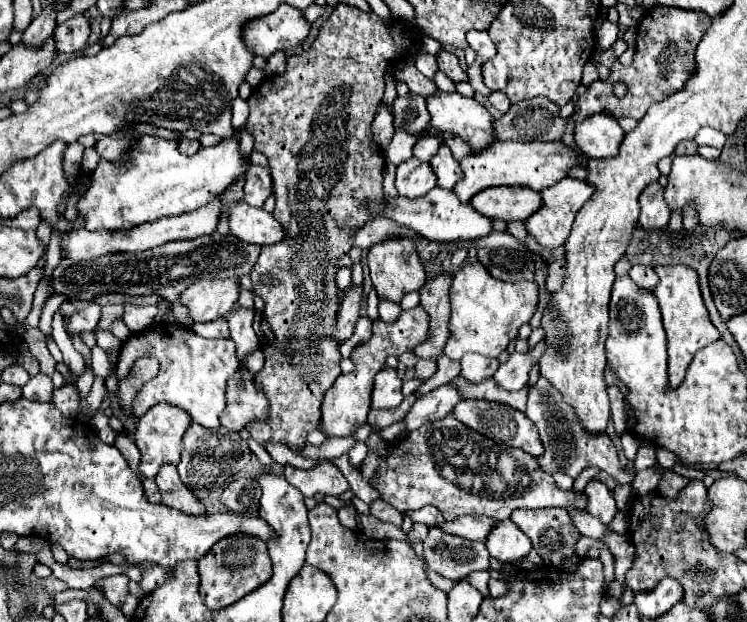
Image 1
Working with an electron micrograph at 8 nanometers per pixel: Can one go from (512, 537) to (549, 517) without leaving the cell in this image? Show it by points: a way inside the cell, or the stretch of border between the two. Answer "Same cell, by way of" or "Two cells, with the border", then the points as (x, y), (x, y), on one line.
Two cells, with the border (510, 519), (528, 536), (533, 548)

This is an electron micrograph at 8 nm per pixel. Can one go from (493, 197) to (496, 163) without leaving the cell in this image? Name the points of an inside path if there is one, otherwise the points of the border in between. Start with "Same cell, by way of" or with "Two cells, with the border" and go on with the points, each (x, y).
Two cells, with the border (470, 203), (470, 200), (473, 200), (473, 197), (478, 192), (483, 192), (486, 188), (491, 187), (514, 187), (520, 185), (540, 191)

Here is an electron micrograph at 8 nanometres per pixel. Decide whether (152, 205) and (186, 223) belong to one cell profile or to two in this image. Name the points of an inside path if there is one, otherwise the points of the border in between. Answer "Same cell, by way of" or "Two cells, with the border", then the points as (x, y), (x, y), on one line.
Two cells, with the border (83, 227), (89, 231), (124, 231), (135, 228), (140, 224), (159, 220), (160, 218), (179, 216), (180, 214), (206, 207), (216, 196), (221, 195)

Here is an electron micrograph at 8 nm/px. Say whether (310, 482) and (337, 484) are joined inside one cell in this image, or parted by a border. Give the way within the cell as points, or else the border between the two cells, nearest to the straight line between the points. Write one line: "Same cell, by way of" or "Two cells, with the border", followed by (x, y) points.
Same cell, by way of (331, 491)

